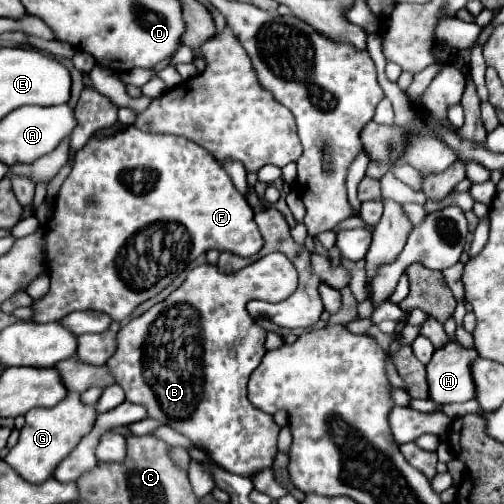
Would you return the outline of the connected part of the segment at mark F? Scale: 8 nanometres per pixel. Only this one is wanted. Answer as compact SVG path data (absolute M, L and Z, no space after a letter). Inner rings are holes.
M134 125L120 129L114 135L92 135L76 153L74 167L56 197L54 217L46 227L50 291L32 303L32 319L36 323L50 323L72 311L92 309L122 321L142 301L154 297L166 285L170 285L174 277L184 271L186 263L194 261L208 249L232 251L240 257L256 255L262 249L262 235L252 217L254 211L246 203L244 195L232 185L228 173L220 163L216 163L216 159L212 159L212 155L208 155L208 151L204 151L204 147L176 135L144 133ZM144 181L156 181L148 193L144 193ZM156 221L178 225L170 247L172 253L170 257L162 259L162 265L148 257L144 259L144 255L138 255L134 245L130 245L140 229Z

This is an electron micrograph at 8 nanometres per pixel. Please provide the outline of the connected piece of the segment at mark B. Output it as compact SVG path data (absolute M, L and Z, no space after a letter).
M282 253L260 257L234 275L220 273L216 265L198 265L188 273L184 283L172 291L172 295L152 305L146 313L134 317L118 331L116 351L106 361L106 367L112 371L116 383L124 389L126 401L144 405L148 409L148 417L188 437L194 447L206 451L206 455L222 469L252 479L256 473L272 465L280 427L270 413L256 409L246 397L248 377L260 365L266 353L266 329L262 329L250 317L246 303L250 299L277 303L286 299L296 287L296 269Z

